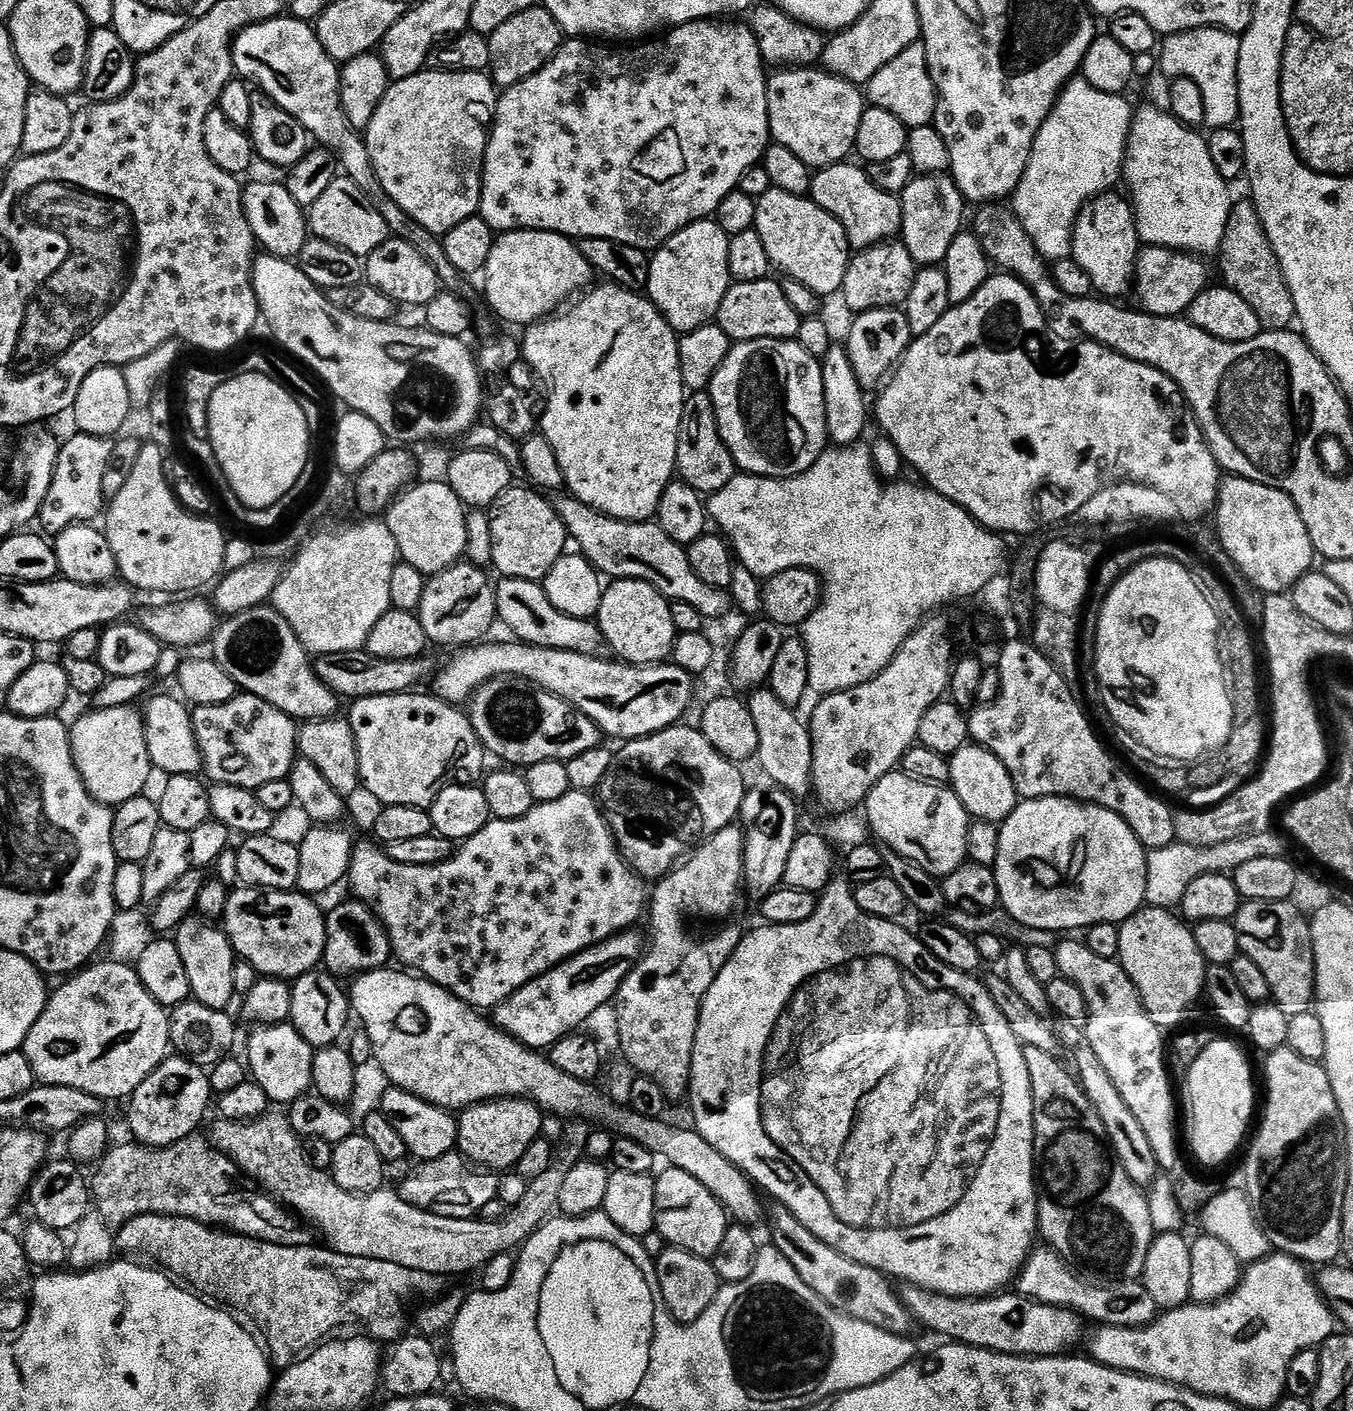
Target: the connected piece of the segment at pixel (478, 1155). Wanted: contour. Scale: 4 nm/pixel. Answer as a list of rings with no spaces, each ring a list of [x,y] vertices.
[[[497,1098],[471,1105],[459,1121],[459,1143],[469,1160],[492,1170],[512,1170],[531,1144],[542,1136],[539,1104],[528,1098]]]

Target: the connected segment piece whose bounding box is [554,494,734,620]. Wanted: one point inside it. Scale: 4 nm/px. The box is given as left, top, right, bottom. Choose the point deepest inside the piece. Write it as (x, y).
(622, 549)

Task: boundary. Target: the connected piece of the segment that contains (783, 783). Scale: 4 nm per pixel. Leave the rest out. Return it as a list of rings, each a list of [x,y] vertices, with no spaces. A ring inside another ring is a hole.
[[[758,688],[751,693],[748,700],[751,716],[758,727],[759,750],[756,755],[765,774],[773,781],[772,784],[788,791],[797,793],[798,781],[802,776],[813,775],[813,746],[809,727],[794,714],[791,707],[782,703],[769,688]]]

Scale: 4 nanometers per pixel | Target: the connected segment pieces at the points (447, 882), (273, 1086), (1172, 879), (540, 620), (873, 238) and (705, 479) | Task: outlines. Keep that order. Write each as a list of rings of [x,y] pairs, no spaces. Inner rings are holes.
[[[563,796],[554,802],[536,804],[522,818],[489,819],[485,828],[478,830],[478,834],[474,834],[459,845],[460,853],[457,856],[452,856],[449,860],[442,861],[441,864],[399,864],[394,857],[384,853],[387,851],[383,847],[375,843],[372,843],[373,845],[359,843],[352,852],[346,884],[352,887],[351,895],[355,899],[363,900],[380,917],[381,924],[388,932],[389,938],[392,939],[395,959],[397,961],[400,959],[405,964],[401,964],[405,969],[415,970],[423,979],[431,980],[432,983],[445,988],[447,992],[454,993],[458,999],[469,1004],[471,1008],[492,1010],[503,1000],[510,998],[510,994],[514,994],[543,972],[549,972],[551,968],[557,968],[565,960],[571,960],[578,953],[592,948],[598,943],[597,940],[605,937],[605,934],[620,932],[620,924],[568,924],[568,920],[564,920],[564,912],[584,912],[588,904],[584,904],[584,900],[576,900],[576,896],[588,896],[588,888],[596,888],[596,876],[588,876],[588,860],[574,860],[572,848],[562,848],[562,842],[570,842],[570,838],[572,838],[572,822],[568,830],[568,818],[564,818]]]
[[[265,1023],[248,1040],[246,1063],[251,1079],[266,1090],[269,1101],[276,1106],[291,1105],[293,1100],[312,1088],[312,1057],[314,1049],[291,1023]]]
[[[1275,831],[1260,832],[1256,836],[1242,836],[1218,846],[1201,848],[1199,844],[1175,843],[1165,848],[1157,848],[1151,853],[1148,863],[1149,903],[1153,908],[1171,909],[1184,903],[1188,887],[1198,878],[1210,874],[1234,874],[1244,862],[1256,858],[1280,856],[1280,840]],[[1176,904],[1176,905],[1172,905]]]
[[[504,578],[497,583],[496,610],[499,621],[517,635],[519,641],[540,648],[566,649],[582,653],[583,656],[597,655],[603,647],[603,636],[599,625],[592,620],[574,618],[562,614],[553,606],[541,583],[532,580]]]
[[[852,163],[831,164],[828,168],[819,169],[813,175],[816,177],[812,180],[810,198],[818,206],[822,206],[822,210],[842,222],[849,249],[863,250],[873,248],[875,244],[883,244],[899,233],[902,226],[902,206],[899,195],[882,190],[859,163]]]
[[[707,391],[694,392],[685,399],[684,405],[687,406],[688,412],[682,410],[676,455],[676,471],[679,479],[701,494],[722,490],[738,475],[738,469],[732,452],[720,437],[712,397]]]

